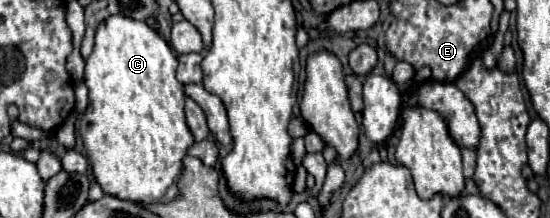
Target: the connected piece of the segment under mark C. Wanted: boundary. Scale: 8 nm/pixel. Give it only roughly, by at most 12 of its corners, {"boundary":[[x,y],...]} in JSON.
{"boundary":[[96,28],[80,136],[104,194],[170,202],[194,144],[168,44]]}

